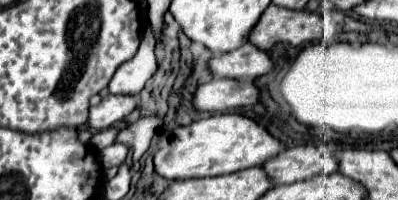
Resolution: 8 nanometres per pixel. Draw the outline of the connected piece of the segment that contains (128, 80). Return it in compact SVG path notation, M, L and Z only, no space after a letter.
M148 27L142 33L142 43L140 43L138 53L130 61L118 67L118 71L114 73L108 85L108 91L112 95L138 95L144 89L146 81L158 69L154 49L156 49L156 39L152 35L152 29Z

